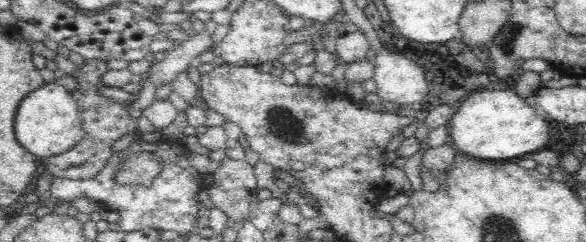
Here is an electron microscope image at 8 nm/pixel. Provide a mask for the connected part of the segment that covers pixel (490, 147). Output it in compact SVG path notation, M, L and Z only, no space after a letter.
M489 89L471 93L455 107L455 113L447 123L449 142L463 153L477 159L505 161L506 159L520 159L541 150L549 141L549 125L551 122L537 116L533 106L530 106L521 96L511 89Z

